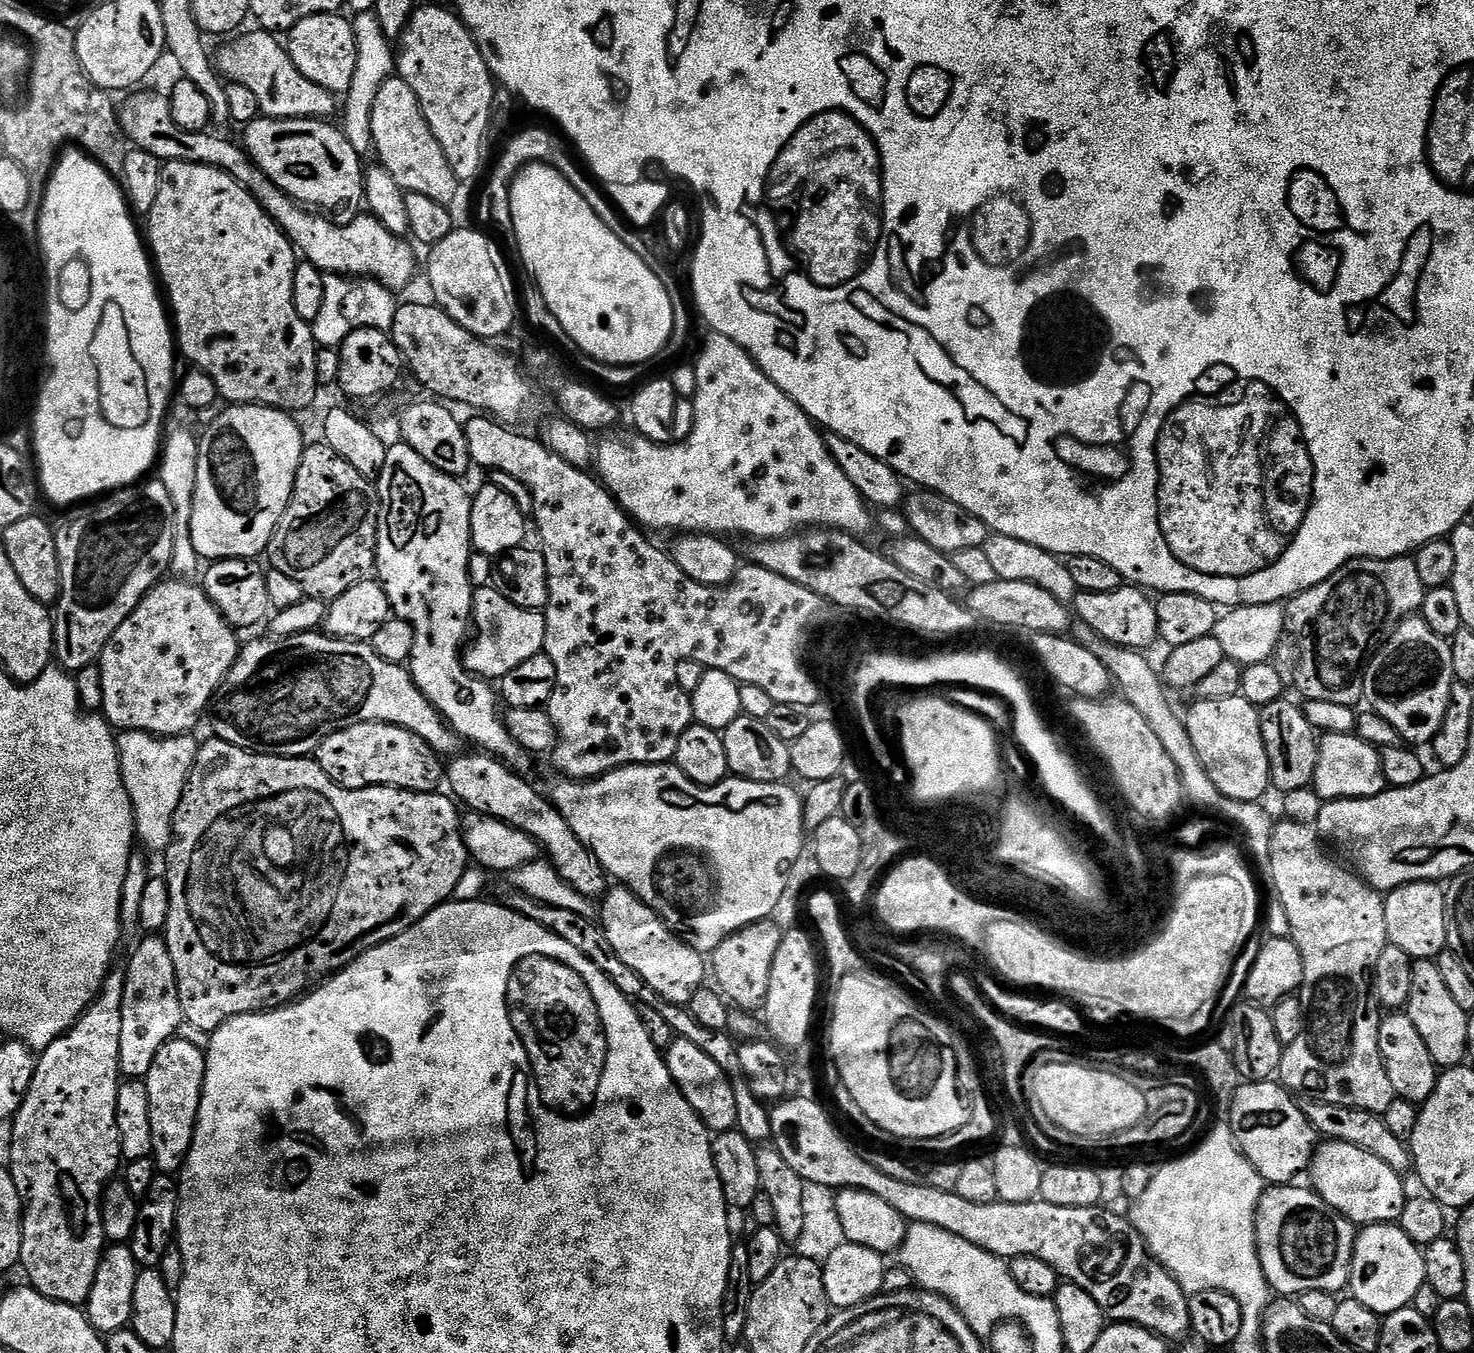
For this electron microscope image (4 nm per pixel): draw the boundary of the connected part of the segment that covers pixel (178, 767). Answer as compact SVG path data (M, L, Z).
M127 730L121 731L116 737L122 782L130 794L130 802L136 815L136 835L139 843L144 843L143 847L149 853L163 853L172 843L172 819L178 810L178 802L188 784L188 775L192 772L200 749L200 744L194 737L192 734L151 736L149 732Z

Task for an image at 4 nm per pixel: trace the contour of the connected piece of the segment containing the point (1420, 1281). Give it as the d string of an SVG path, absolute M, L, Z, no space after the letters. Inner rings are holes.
M1396 1222L1363 1225L1357 1231L1356 1245L1350 1253L1349 1260L1352 1261L1348 1264L1348 1272L1346 1268L1346 1288L1351 1299L1362 1302L1362 1306L1374 1310L1374 1314L1378 1314L1381 1318L1409 1307L1414 1294L1418 1294L1420 1287L1426 1283L1426 1266L1424 1265L1424 1253L1421 1245L1415 1244Z

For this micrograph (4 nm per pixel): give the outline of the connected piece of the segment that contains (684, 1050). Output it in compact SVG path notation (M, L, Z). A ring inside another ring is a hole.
M679 1038L673 1039L672 1044L666 1049L666 1059L678 1090L700 1115L700 1120L708 1127L709 1133L733 1131L738 1122L738 1102L734 1102L732 1081L724 1073L722 1066L718 1066L718 1062L714 1062L714 1058L706 1054L706 1050L694 1046L694 1042Z

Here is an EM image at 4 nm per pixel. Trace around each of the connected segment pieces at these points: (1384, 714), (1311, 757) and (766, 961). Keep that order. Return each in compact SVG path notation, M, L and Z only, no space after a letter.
M1413 614L1392 631L1392 637L1368 663L1364 675L1367 707L1377 712L1405 745L1431 745L1442 726L1442 718L1446 718L1446 706L1450 706L1452 685L1456 683L1451 649L1451 643L1436 634L1423 616Z
M1281 698L1260 708L1260 725L1272 775L1271 787L1280 792L1300 792L1311 785L1318 766L1318 732L1307 721L1303 707Z
M775 919L760 920L728 936L710 954L710 968L716 971L719 991L737 1009L759 1013L763 1009L770 990L770 970L774 966L774 958L778 954L778 946L782 942L784 932L775 924Z

